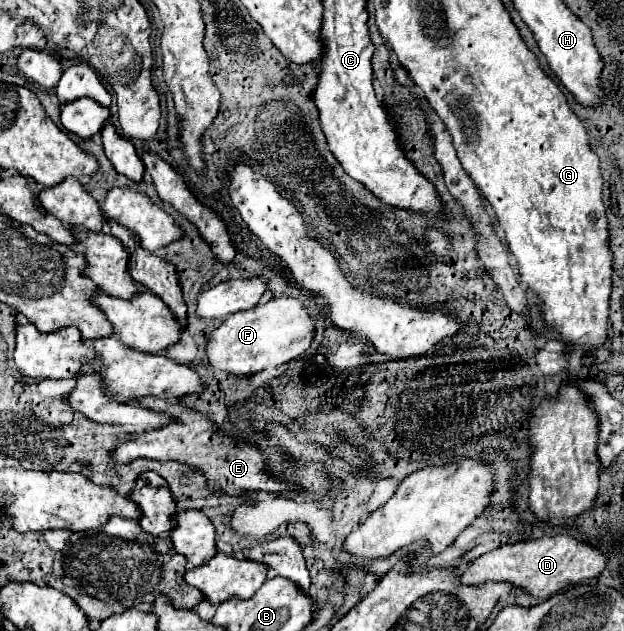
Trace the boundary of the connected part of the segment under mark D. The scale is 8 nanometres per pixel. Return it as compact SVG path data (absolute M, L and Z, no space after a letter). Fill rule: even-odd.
M544 536L540 540L516 542L504 548L496 548L488 554L478 556L468 564L468 570L460 576L462 584L486 584L486 582L508 582L514 588L528 592L530 598L542 602L552 594L580 584L586 578L596 578L606 566L606 556L588 542L570 536Z

